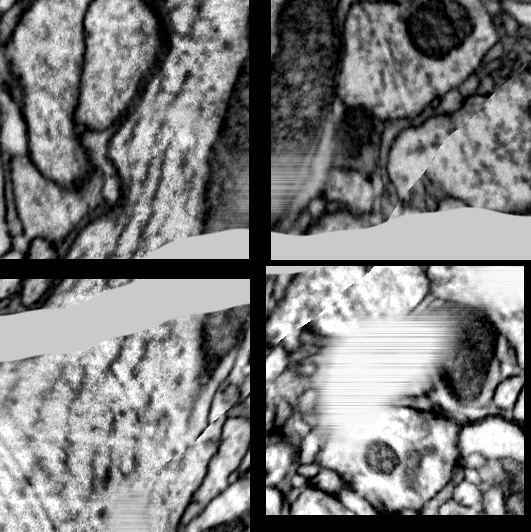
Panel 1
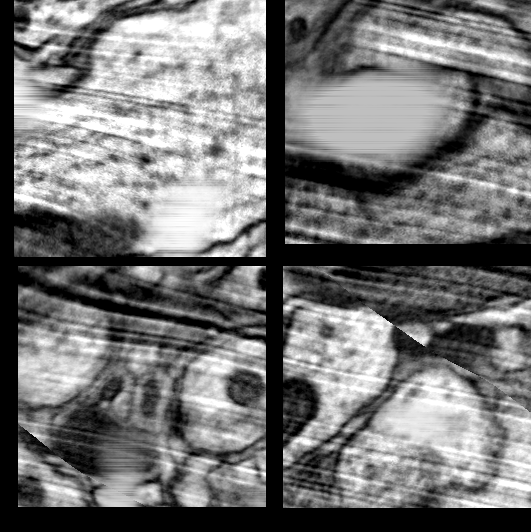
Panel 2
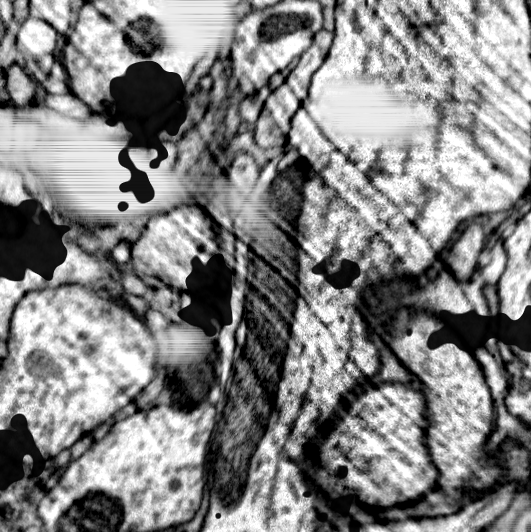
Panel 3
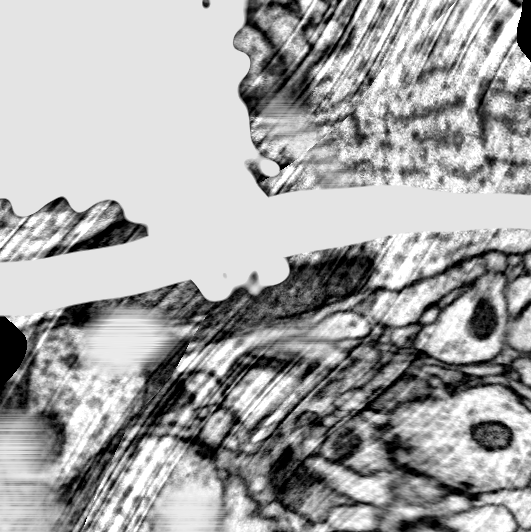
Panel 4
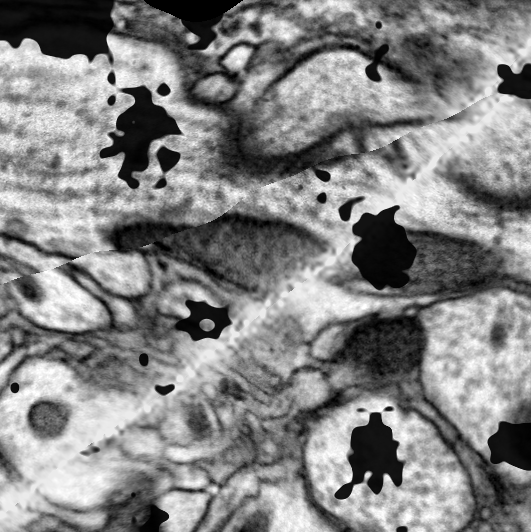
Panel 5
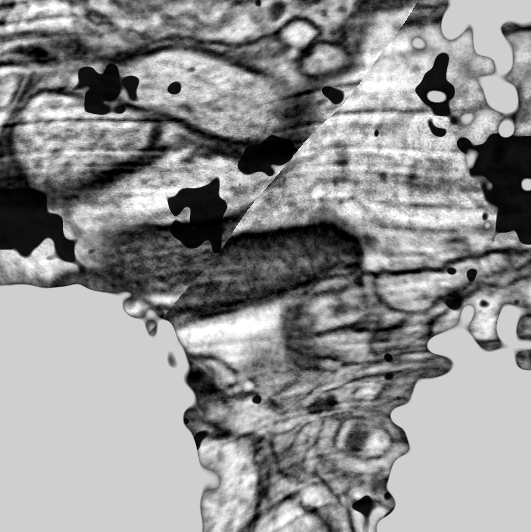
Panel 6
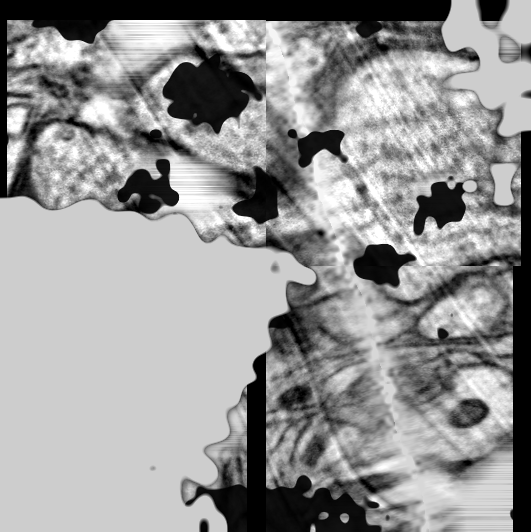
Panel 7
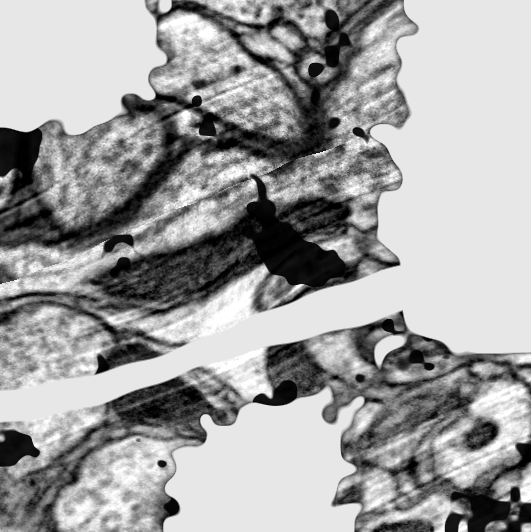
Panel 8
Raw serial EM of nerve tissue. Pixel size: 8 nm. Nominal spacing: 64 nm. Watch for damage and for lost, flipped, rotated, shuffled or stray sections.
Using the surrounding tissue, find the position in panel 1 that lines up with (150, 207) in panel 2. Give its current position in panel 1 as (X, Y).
(165, 422)

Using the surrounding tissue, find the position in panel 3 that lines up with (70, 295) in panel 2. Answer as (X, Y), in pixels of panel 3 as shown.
(230, 242)

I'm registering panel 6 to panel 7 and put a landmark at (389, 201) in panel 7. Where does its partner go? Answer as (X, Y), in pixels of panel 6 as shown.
(371, 180)

